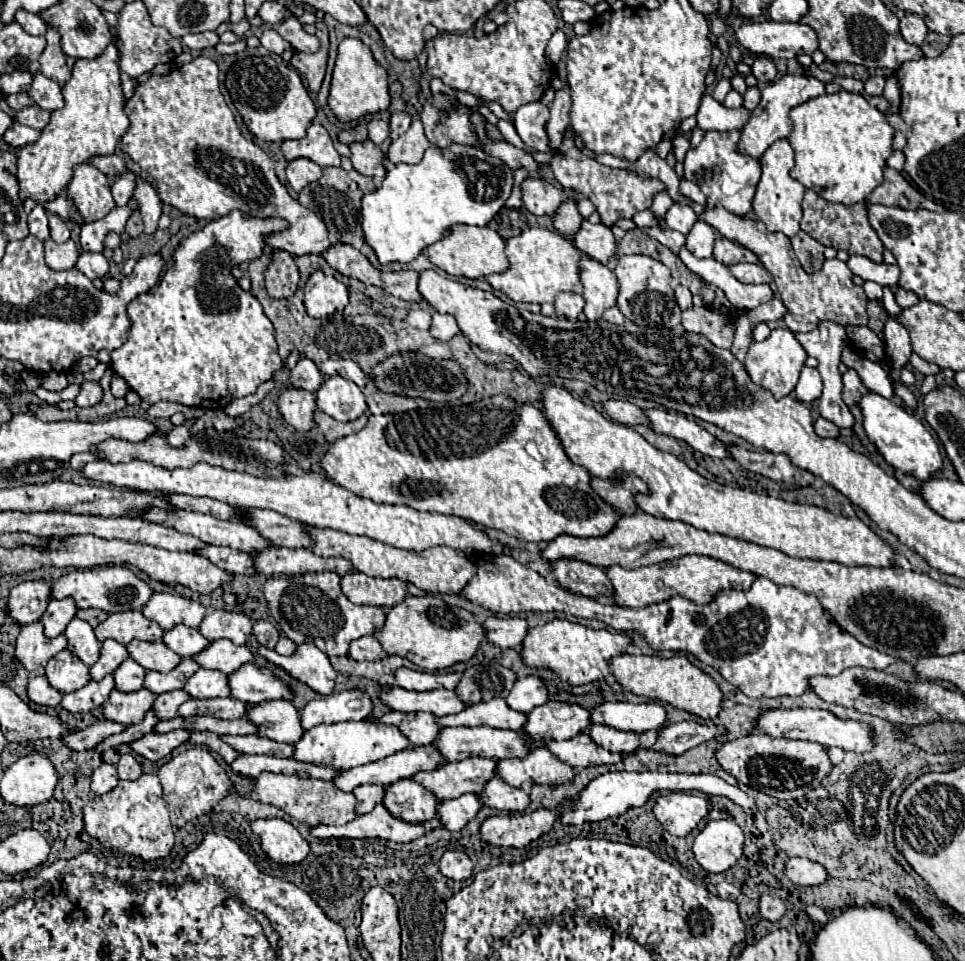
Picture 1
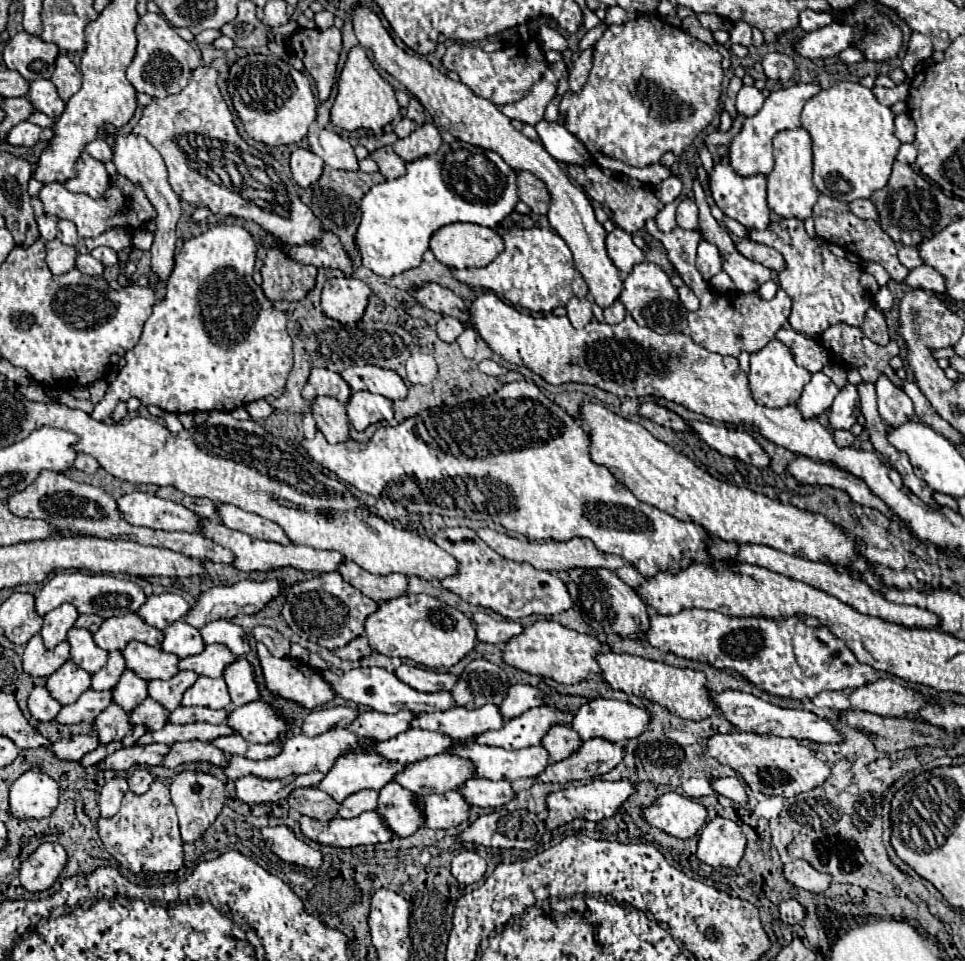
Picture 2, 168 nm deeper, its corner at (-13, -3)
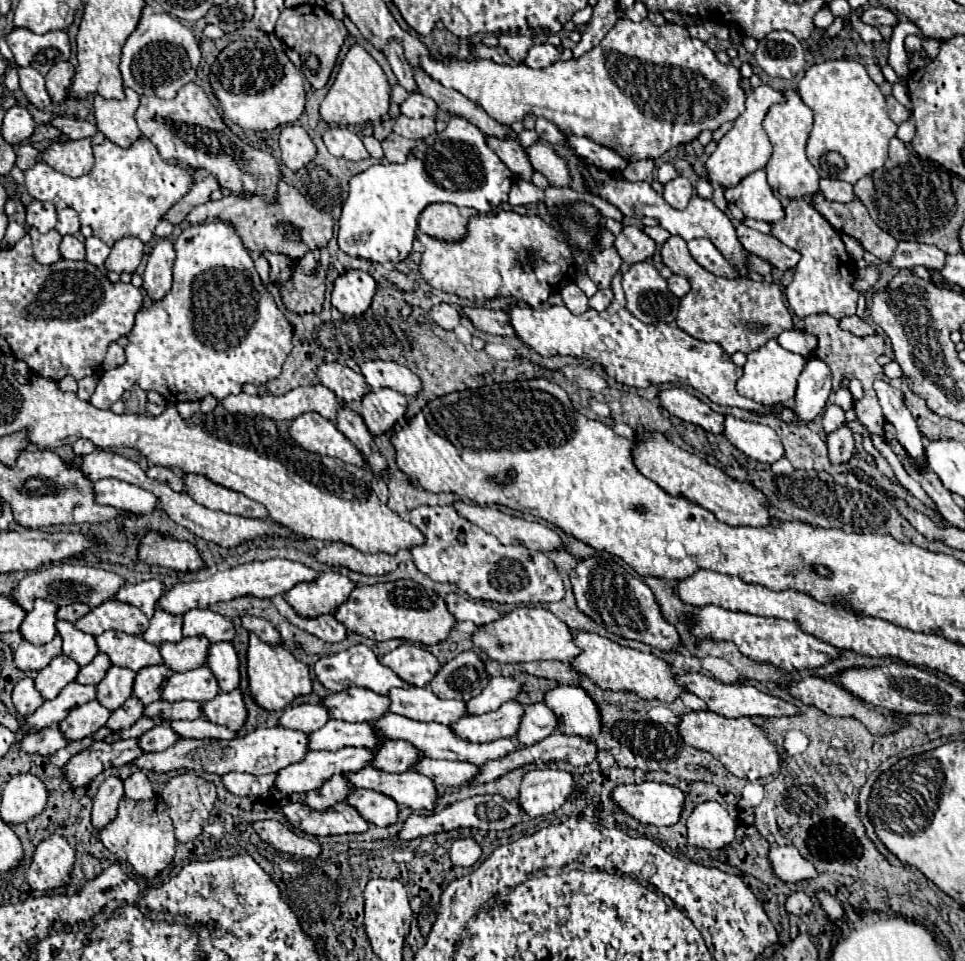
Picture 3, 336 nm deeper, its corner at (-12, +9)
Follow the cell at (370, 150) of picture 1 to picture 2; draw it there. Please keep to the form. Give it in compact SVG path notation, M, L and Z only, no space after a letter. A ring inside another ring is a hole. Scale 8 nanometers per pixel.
M392 146L378 148L378 150L374 150L370 156L372 156L372 160L378 164L380 174L382 174L386 180L394 180L394 178L400 178L400 176L406 174L404 162L396 156L396 152L392 150Z

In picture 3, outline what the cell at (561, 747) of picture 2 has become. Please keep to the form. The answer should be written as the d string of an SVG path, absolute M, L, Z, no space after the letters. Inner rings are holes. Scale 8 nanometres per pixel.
M529 704L525 706L525 714L521 716L521 726L517 730L517 740L525 746L539 742L553 734L557 728L557 716L545 704Z

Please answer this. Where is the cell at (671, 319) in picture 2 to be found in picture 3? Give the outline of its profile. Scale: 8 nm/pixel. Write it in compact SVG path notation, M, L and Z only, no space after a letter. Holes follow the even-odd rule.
M649 262L633 264L623 274L623 292L627 310L641 322L671 324L677 316L679 298L667 288L667 282Z

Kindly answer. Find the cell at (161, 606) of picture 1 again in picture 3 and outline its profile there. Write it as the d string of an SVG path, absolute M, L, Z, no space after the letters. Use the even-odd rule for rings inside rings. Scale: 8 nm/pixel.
M147 580L139 584L125 584L113 598L131 606L137 606L147 618L157 610L157 600L165 592L165 586L159 580Z

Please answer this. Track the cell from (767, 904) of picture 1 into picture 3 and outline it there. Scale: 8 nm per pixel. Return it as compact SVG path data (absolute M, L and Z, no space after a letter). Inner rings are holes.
M795 892L795 894L791 894L791 896L787 898L785 908L787 908L787 912L791 912L791 914L805 916L805 914L811 912L813 902L811 902L811 898L809 898L807 894L803 894L803 892Z

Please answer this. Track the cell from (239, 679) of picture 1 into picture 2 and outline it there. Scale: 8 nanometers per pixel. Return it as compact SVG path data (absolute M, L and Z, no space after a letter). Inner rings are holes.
M238 658L224 672L224 680L228 684L228 692L232 696L234 706L244 706L246 702L254 702L260 698L254 670L246 658Z

